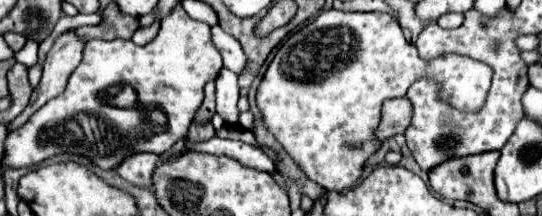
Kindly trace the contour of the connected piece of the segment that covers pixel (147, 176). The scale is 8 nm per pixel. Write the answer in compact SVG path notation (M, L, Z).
M141 152L137 156L129 156L129 160L123 160L119 166L117 166L117 174L133 184L139 184L139 186L147 186L153 190L153 182L151 182L151 174L155 170L159 162L159 156L157 154L151 154L151 152Z

